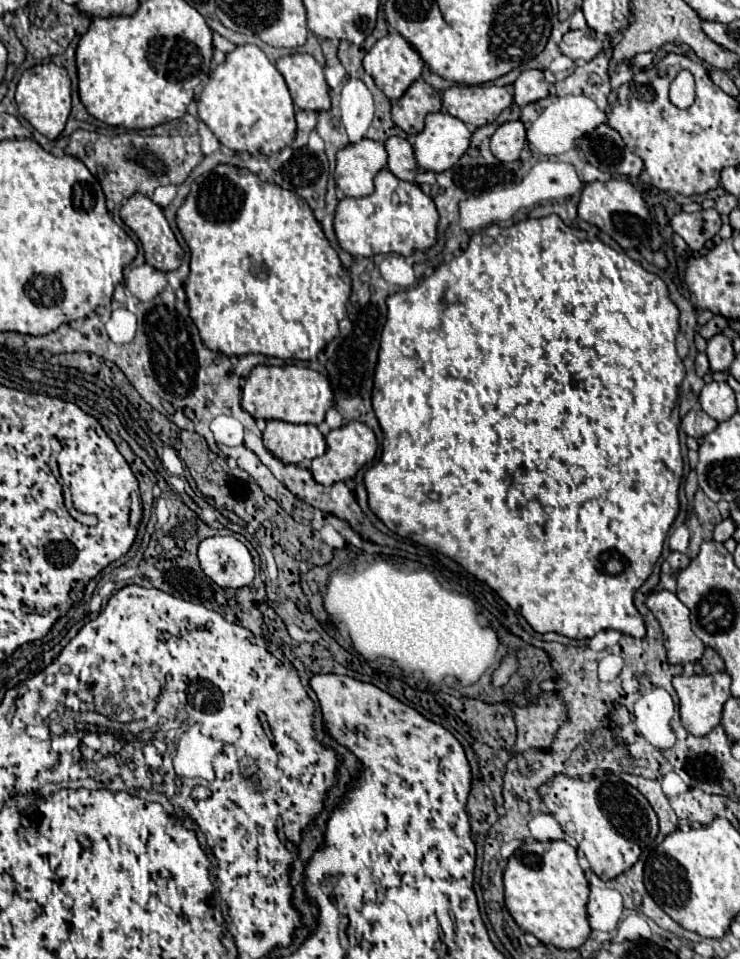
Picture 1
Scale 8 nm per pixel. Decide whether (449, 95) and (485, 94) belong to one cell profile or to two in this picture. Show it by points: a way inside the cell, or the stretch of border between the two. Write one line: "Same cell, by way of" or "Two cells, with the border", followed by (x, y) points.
Same cell, by way of (467, 99)

